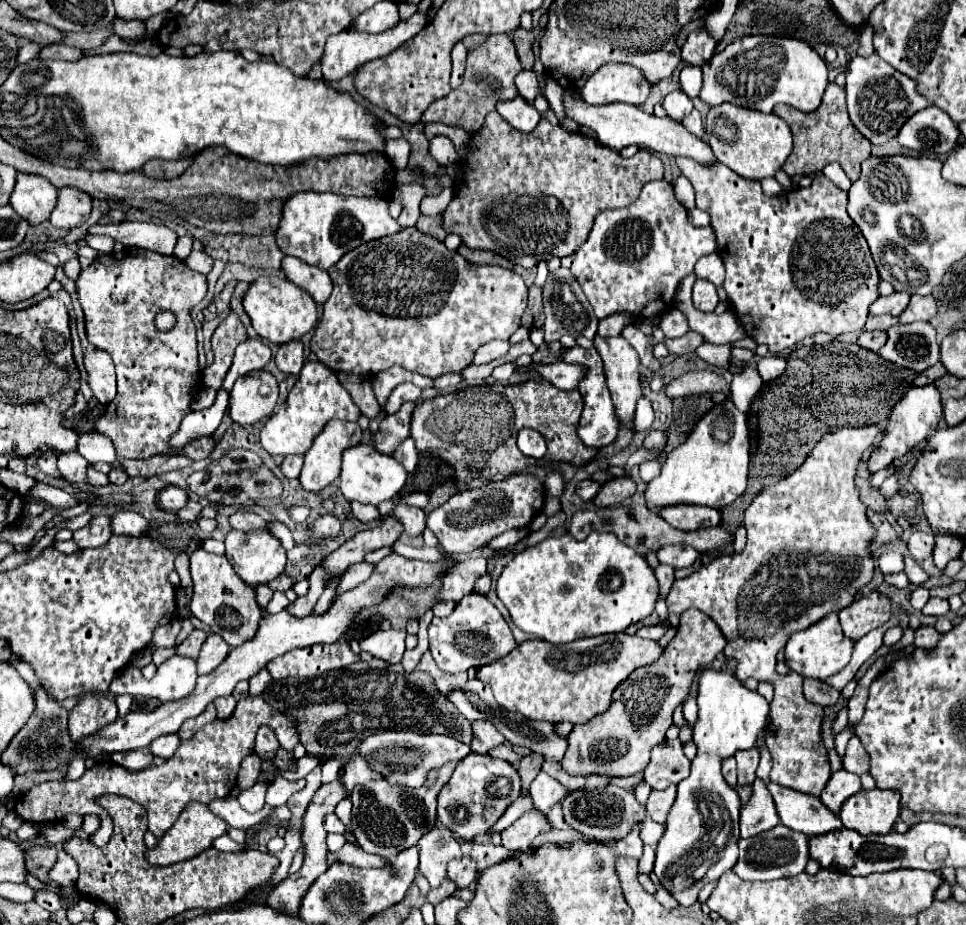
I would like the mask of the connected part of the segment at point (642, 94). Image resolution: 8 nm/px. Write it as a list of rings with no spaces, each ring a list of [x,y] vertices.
[[[624,63],[602,65],[580,89],[582,99],[592,105],[630,103],[642,105],[650,93],[648,81],[640,77],[640,71]]]

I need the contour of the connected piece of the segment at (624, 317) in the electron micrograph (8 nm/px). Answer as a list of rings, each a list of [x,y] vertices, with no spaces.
[[[614,313],[612,317],[606,317],[604,321],[600,321],[598,325],[598,333],[602,337],[616,337],[622,333],[622,329],[626,325],[630,325],[634,321],[632,313]]]

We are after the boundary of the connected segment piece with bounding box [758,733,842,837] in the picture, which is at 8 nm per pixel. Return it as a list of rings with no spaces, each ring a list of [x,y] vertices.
[[[764,733],[760,735],[760,741],[758,741],[758,747],[762,749],[762,759],[760,759],[760,765],[758,765],[758,777],[764,781],[764,785],[768,787],[772,799],[774,799],[774,805],[776,805],[776,811],[778,811],[778,817],[780,817],[780,823],[792,831],[800,831],[808,837],[812,835],[824,835],[828,831],[836,831],[842,827],[842,821],[838,815],[834,815],[822,801],[818,801],[818,797],[808,797],[800,791],[792,791],[788,787],[782,787],[782,785],[776,785],[768,779],[768,769],[772,765],[772,759],[770,759],[770,753],[768,749],[764,747]]]

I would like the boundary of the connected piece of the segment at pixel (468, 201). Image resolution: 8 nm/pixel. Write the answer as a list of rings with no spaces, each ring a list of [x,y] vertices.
[[[496,111],[488,113],[484,125],[472,135],[468,155],[458,161],[460,183],[444,211],[442,227],[446,233],[456,233],[470,249],[488,249],[500,253],[512,263],[532,269],[540,261],[554,257],[562,259],[576,253],[586,241],[594,217],[606,209],[620,209],[634,203],[648,181],[664,179],[664,163],[648,153],[638,151],[630,159],[600,145],[582,133],[570,133],[560,125],[552,125],[546,117],[530,133],[516,133]]]

